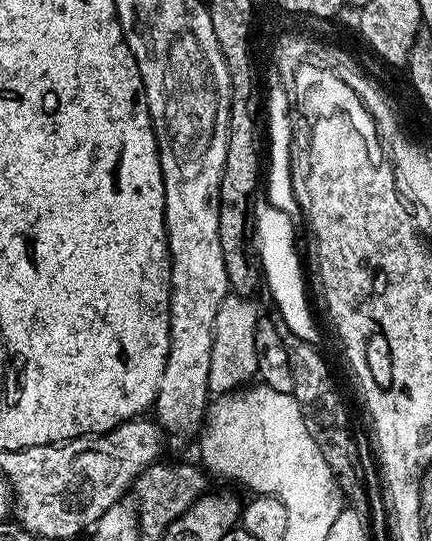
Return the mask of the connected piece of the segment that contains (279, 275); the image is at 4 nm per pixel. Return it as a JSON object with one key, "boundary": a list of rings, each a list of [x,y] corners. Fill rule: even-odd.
{"boundary":[[[265,198],[255,201],[255,239],[258,244],[260,269],[278,311],[295,336],[311,345],[318,345],[321,334],[315,324],[303,278],[303,268],[297,252],[294,219],[272,206]]]}

